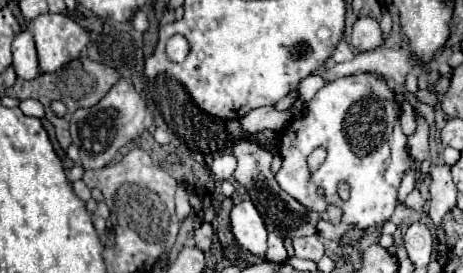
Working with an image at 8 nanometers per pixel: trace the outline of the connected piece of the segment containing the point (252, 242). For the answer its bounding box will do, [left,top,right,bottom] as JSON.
[229,206,267,256]

